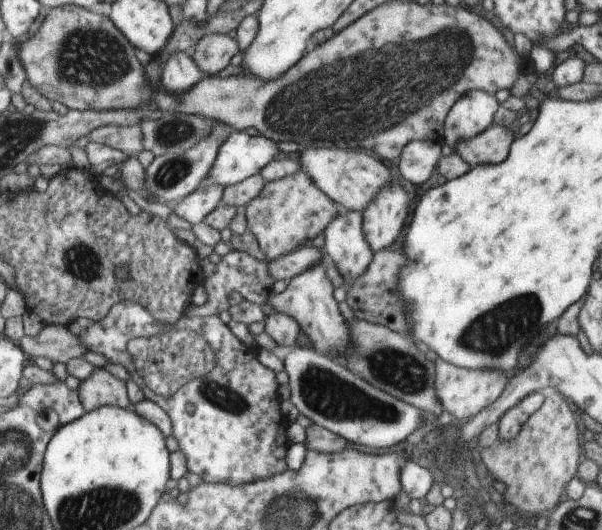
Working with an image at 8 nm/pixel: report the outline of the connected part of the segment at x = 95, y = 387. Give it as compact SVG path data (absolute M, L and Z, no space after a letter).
M94 368L92 375L80 379L76 388L85 411L94 411L102 406L133 409L126 395L125 382L120 381L104 368Z

